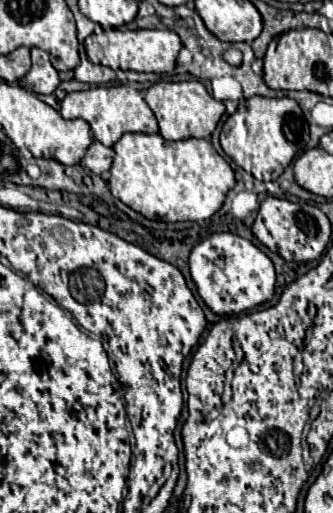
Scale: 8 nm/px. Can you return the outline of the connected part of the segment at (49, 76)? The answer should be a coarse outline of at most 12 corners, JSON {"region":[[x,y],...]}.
{"region":[[32,47],[26,81],[50,95],[60,85],[46,51]]}

